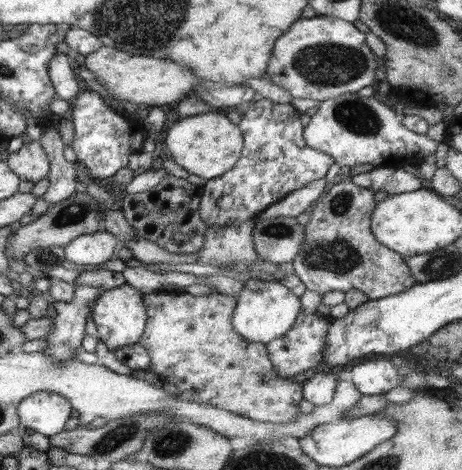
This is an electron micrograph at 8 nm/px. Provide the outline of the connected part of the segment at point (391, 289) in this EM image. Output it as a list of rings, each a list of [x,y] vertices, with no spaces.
[[[347,175],[317,200],[315,209],[310,213],[311,220],[302,229],[302,233],[305,233],[305,238],[302,238],[303,247],[289,266],[289,271],[301,279],[307,290],[321,295],[327,291],[359,290],[365,293],[369,300],[374,300],[397,295],[417,283],[406,264],[405,256],[391,251],[391,248],[379,243],[375,238],[371,214],[374,213],[377,203],[373,195],[375,193],[371,188],[359,187],[359,184],[353,183],[350,175]]]

